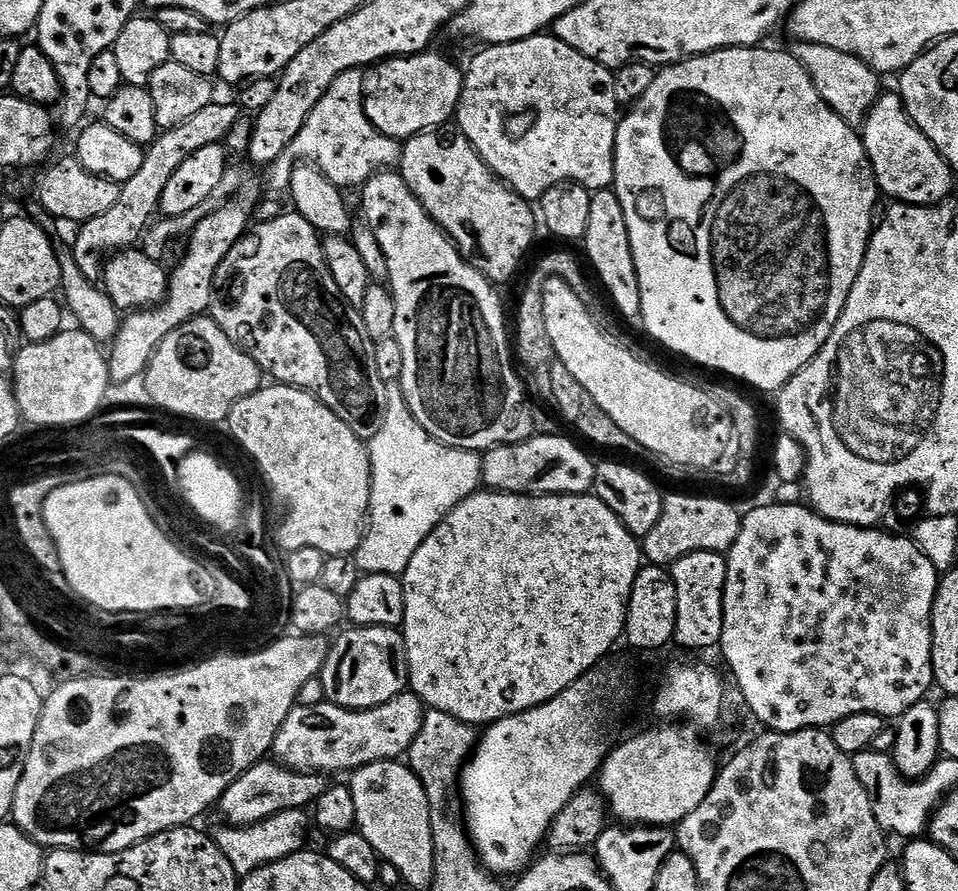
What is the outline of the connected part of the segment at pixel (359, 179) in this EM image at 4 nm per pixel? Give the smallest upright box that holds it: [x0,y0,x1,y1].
[265,68,402,191]

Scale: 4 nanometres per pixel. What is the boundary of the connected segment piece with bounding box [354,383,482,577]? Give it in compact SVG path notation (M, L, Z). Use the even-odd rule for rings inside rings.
M399 383L386 390L386 418L382 430L367 441L372 489L366 531L354 559L361 573L403 577L414 550L466 497L481 487L481 457L468 448L438 442L408 409Z

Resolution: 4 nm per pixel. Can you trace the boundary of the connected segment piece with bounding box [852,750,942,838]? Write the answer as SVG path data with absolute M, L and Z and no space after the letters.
M860 752L852 757L852 765L854 774L858 774L858 782L862 782L870 798L874 818L885 833L908 836L904 838L920 838L925 835L928 822L942 799L941 793L920 792L921 785L898 771L891 755L886 752Z

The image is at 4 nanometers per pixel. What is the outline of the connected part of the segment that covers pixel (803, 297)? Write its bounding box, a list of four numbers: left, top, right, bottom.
[614,46,878,393]

